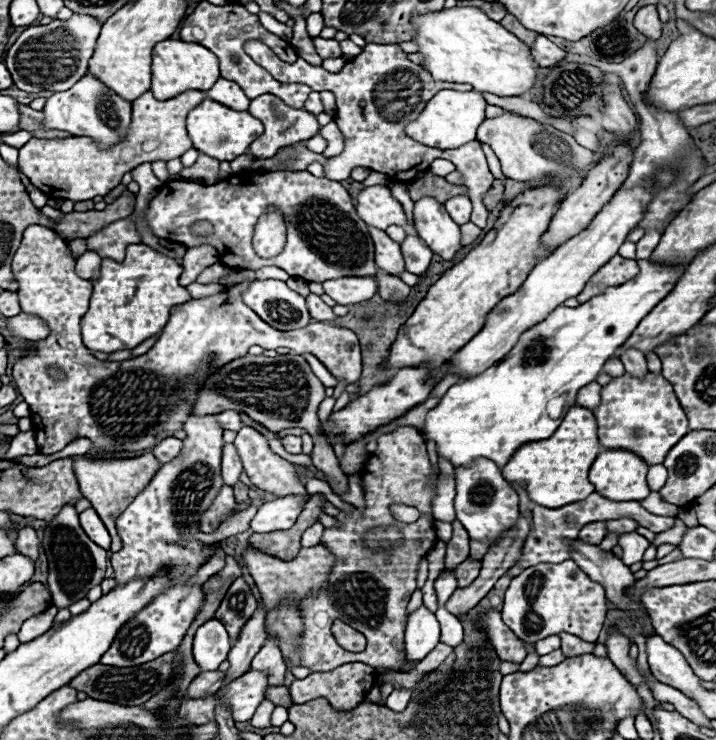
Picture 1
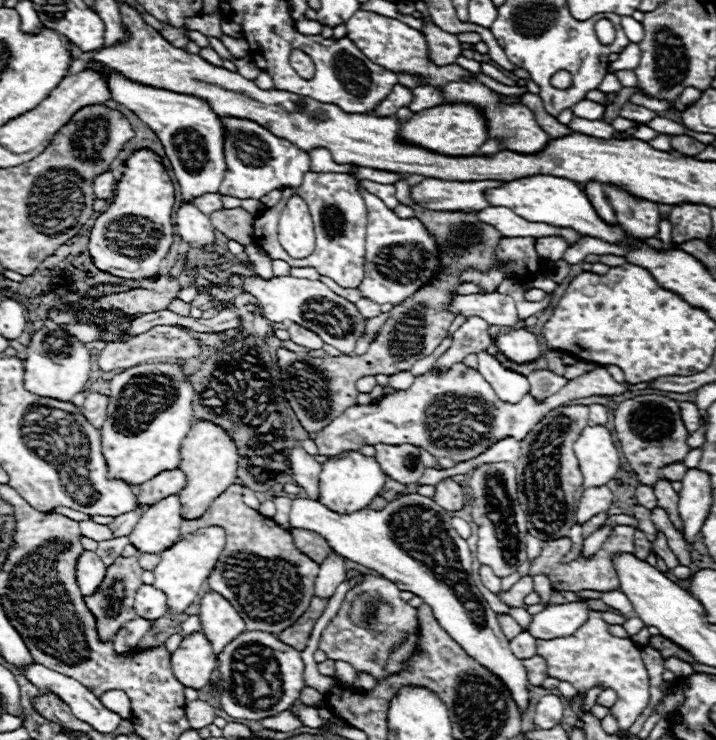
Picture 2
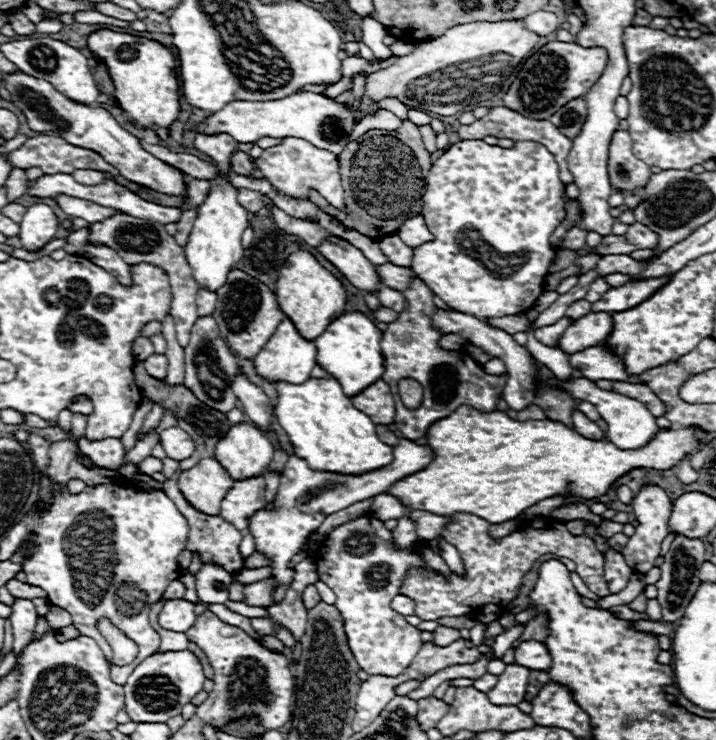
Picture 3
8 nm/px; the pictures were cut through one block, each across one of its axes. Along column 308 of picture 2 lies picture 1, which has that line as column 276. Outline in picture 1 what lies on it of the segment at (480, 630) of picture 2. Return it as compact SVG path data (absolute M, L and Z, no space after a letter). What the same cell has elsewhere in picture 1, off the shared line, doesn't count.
M296 496L276 498L270 502L264 502L258 508L254 520L250 522L250 528L258 534L268 534L272 530L288 530L296 522L300 512L302 512L300 498Z

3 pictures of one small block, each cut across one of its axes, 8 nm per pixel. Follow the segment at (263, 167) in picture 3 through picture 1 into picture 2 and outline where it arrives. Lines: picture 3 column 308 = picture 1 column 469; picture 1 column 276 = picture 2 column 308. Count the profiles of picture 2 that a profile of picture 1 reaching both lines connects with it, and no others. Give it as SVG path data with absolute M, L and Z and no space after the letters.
M294 50L294 52L292 52L290 64L292 64L294 70L296 70L302 78L306 78L306 80L310 80L310 78L314 76L314 62L310 60L310 56L302 54L300 50Z

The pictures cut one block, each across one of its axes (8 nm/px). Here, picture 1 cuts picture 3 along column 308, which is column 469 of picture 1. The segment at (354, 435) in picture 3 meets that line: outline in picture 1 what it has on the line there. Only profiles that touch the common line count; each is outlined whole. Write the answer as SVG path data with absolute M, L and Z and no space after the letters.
M640 260L637 264L640 272L636 274L636 278L628 280L622 286L608 288L604 294L594 296L592 300L576 308L558 306L544 322L532 326L534 338L520 338L518 344L504 356L504 360L490 366L476 378L454 384L428 412L422 428L424 438L436 442L436 454L452 462L456 468L470 466L476 458L486 458L496 462L501 469L518 450L518 446L550 438L560 426L568 408L576 404L574 398L578 390L596 380L604 362L612 358L616 350L630 338L632 330L636 330L640 320L650 314L652 306L658 306L658 302L664 300L668 292L672 292L686 270L686 266L680 264L670 266L650 260Z

